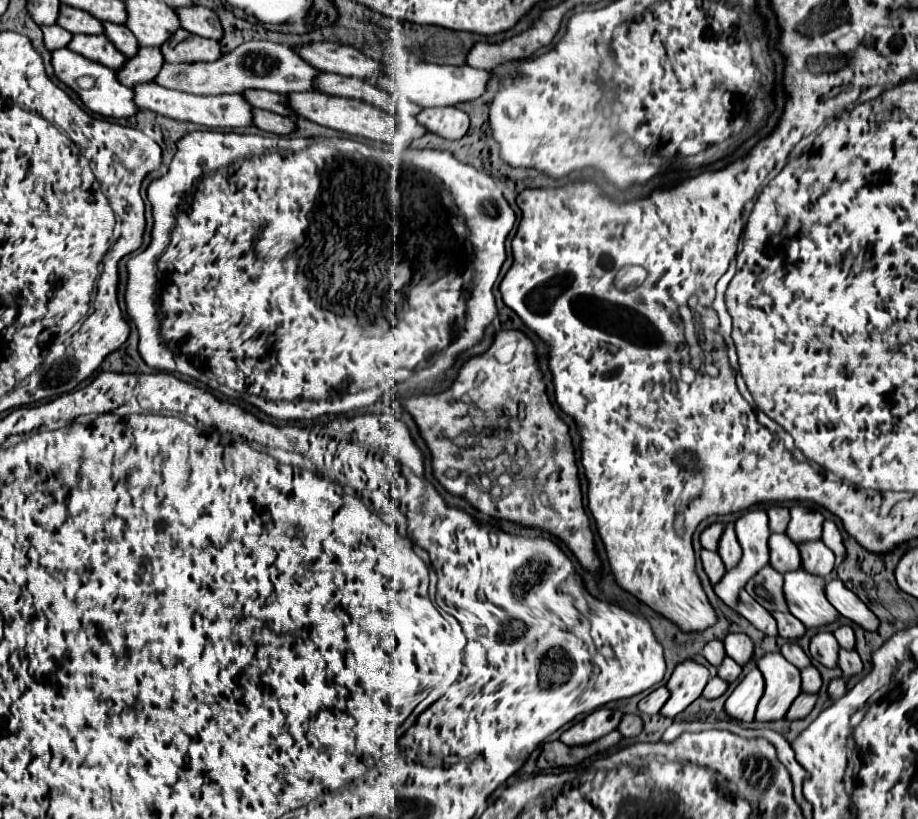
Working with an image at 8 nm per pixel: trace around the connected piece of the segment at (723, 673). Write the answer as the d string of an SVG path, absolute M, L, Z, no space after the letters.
M725 657L723 663L717 667L717 675L727 681L727 683L733 683L739 675L741 675L741 667L731 659L731 657Z

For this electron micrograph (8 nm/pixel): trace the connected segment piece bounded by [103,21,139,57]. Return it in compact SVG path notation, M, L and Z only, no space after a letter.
M103 21L103 35L125 55L125 57L133 57L133 53L137 53L139 43L133 37L133 33L129 33L129 29L125 29L125 25L117 25L117 23L109 23Z

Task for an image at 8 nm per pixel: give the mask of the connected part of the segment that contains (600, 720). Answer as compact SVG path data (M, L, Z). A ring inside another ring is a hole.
M597 709L597 711L589 713L585 719L571 725L567 731L563 731L559 741L563 741L569 747L585 745L589 741L597 741L617 727L617 721L621 721L621 715L623 715L621 711Z

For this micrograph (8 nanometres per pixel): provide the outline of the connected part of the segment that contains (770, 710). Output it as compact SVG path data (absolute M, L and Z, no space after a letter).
M765 653L757 661L757 669L763 673L765 691L757 705L755 721L783 719L793 697L801 693L801 677L795 665L789 665L781 653Z

